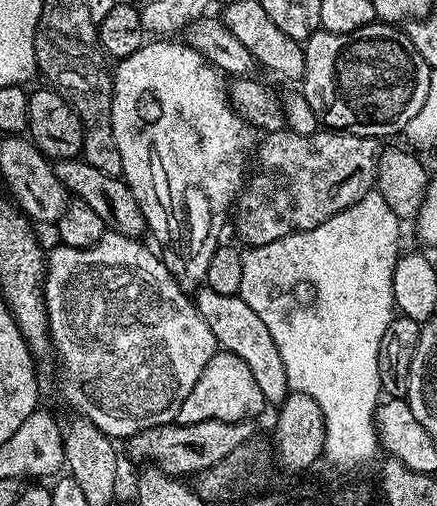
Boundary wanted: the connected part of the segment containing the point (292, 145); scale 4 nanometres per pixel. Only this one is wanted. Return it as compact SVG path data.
M285 127L265 134L256 149L258 174L255 177L253 174L243 184L242 192L238 194L232 209L232 229L234 225L238 232L237 240L246 247L272 243L276 239L284 239L284 235L308 231L332 215L352 207L352 203L375 188L379 156L380 145L375 138L361 137L355 133L317 131L314 134L296 134Z

